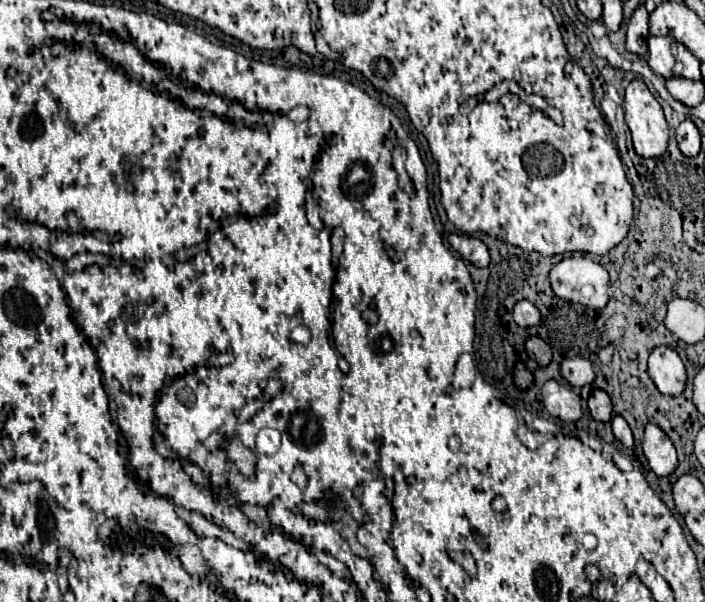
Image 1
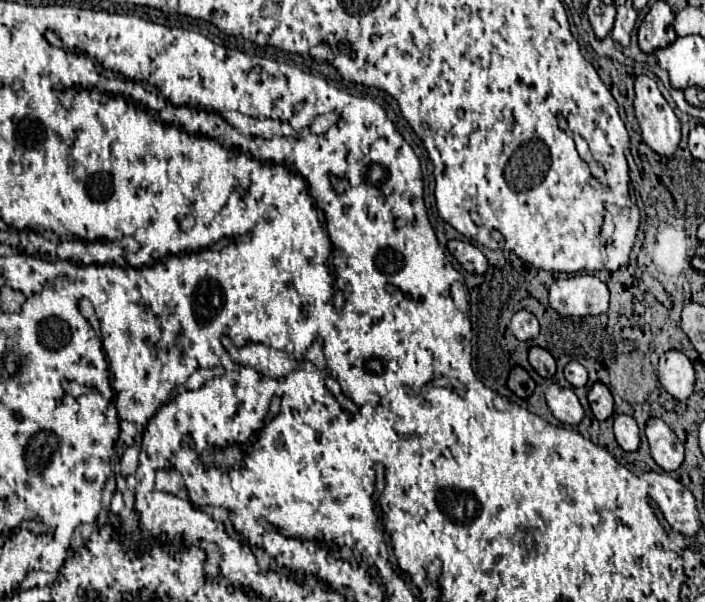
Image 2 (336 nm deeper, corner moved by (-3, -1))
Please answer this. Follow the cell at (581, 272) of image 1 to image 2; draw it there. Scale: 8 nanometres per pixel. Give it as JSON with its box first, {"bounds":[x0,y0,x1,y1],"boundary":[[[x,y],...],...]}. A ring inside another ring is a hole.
{"bounds":[550,273,608,315],"boundary":[[[578,273],[550,287],[550,307],[562,315],[600,315],[608,309],[608,287],[596,275]]]}

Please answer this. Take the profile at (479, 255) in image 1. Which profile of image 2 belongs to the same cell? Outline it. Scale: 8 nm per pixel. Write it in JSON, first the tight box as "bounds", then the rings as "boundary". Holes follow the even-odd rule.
{"bounds":[448,241,488,275],"boundary":[[[448,241],[448,251],[460,261],[460,265],[468,271],[468,273],[478,273],[482,275],[488,269],[488,259],[484,257],[484,253],[472,245],[470,241]]]}

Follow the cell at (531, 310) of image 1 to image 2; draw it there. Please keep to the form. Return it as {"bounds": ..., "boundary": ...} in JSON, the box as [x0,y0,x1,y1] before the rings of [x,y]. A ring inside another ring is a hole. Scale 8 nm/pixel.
{"bounds":[510,309,540,341],"boundary":[[[520,309],[518,313],[514,313],[512,323],[510,323],[510,329],[512,329],[512,333],[514,333],[520,341],[534,339],[534,337],[540,333],[538,319],[536,319],[530,311],[526,311],[526,309]]]}

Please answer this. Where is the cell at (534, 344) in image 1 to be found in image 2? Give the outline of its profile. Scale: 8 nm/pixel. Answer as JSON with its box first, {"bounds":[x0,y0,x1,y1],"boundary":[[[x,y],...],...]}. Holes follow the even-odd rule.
{"bounds":[530,347,556,377],"boundary":[[[530,347],[530,365],[542,377],[552,377],[556,373],[554,357],[546,349],[542,349],[542,347]]]}

